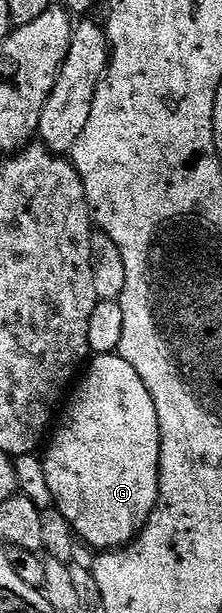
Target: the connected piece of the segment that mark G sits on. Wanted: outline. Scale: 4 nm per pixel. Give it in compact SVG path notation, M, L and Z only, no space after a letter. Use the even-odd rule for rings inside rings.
M117 352L95 356L85 366L84 376L73 386L57 425L49 434L46 455L41 458L54 505L73 529L75 538L79 542L87 541L94 551L117 551L129 545L153 515L159 495L160 419L156 403L152 403L152 395L144 387L144 379Z

